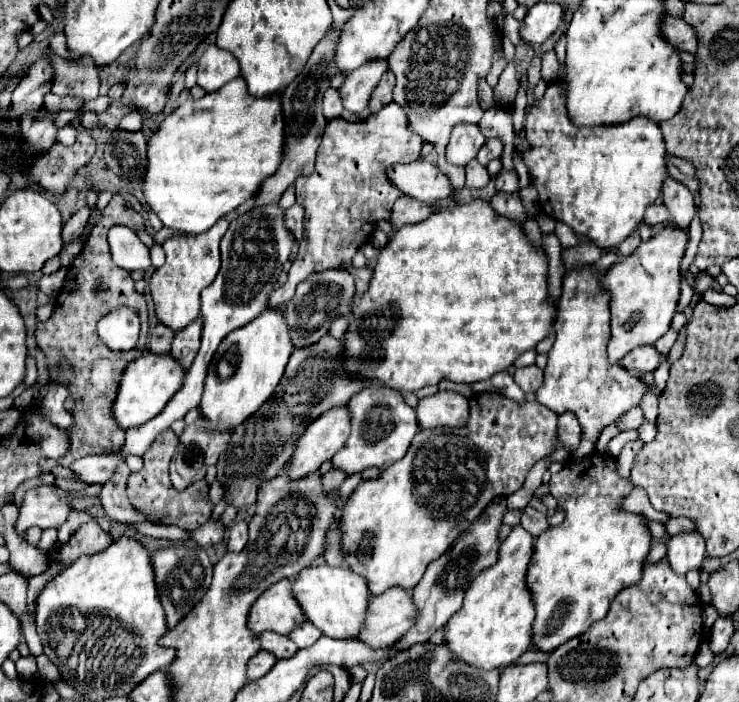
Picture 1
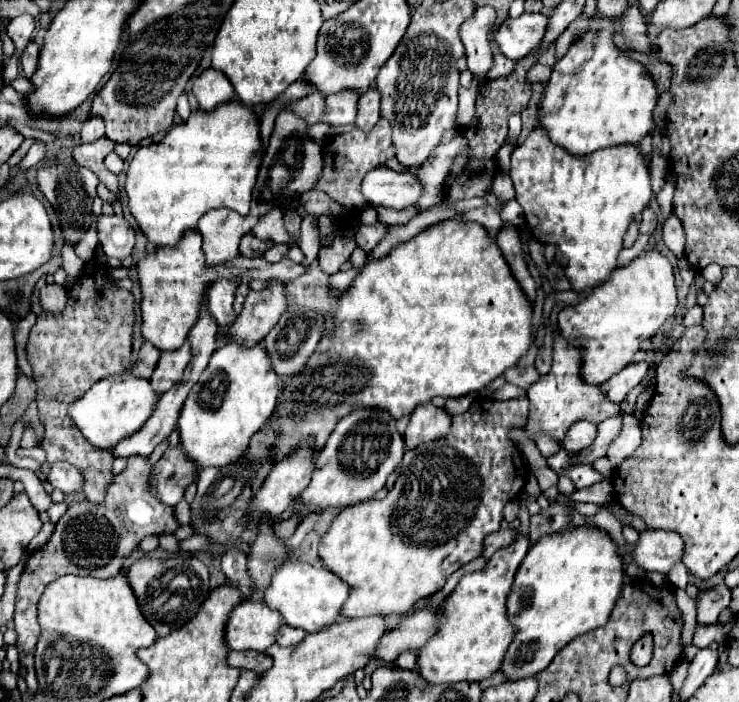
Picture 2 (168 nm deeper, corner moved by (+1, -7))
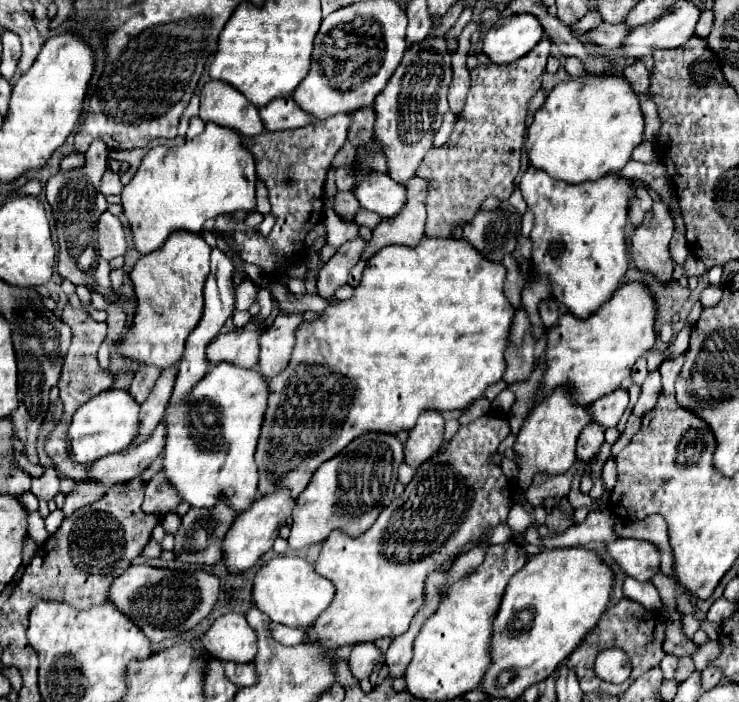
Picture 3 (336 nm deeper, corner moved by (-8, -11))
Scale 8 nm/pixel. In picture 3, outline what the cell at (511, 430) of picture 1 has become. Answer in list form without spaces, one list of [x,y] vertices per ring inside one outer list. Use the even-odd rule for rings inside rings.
[[[488,412],[478,420],[460,426],[456,436],[436,456],[420,464],[412,482],[404,488],[402,496],[392,500],[388,508],[380,512],[368,532],[352,538],[342,532],[332,532],[324,542],[324,548],[314,564],[320,576],[328,578],[336,586],[336,596],[330,608],[312,626],[310,640],[324,642],[328,648],[354,646],[360,642],[374,642],[382,636],[396,638],[404,634],[424,604],[424,584],[432,572],[440,572],[444,564],[452,564],[466,544],[478,544],[486,530],[492,530],[506,522],[512,508],[512,488],[502,468],[492,462],[500,442],[508,436],[510,422],[504,414]]]

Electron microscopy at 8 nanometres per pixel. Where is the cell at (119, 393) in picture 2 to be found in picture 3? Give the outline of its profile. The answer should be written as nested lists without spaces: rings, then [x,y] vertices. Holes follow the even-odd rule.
[[[118,388],[100,392],[98,396],[88,400],[86,404],[82,404],[74,412],[72,424],[68,430],[72,458],[80,464],[92,464],[98,458],[104,458],[108,454],[128,448],[134,442],[136,432],[140,430],[138,410],[140,410],[140,404],[134,400],[134,396],[130,392],[118,390]]]

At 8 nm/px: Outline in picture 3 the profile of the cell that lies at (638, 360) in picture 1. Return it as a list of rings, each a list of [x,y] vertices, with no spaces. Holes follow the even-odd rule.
[[[618,388],[616,392],[610,392],[608,396],[602,396],[600,400],[596,400],[592,406],[590,406],[590,412],[592,412],[592,420],[602,424],[604,428],[610,428],[610,426],[616,426],[618,420],[622,418],[626,406],[628,406],[628,390],[624,388]]]

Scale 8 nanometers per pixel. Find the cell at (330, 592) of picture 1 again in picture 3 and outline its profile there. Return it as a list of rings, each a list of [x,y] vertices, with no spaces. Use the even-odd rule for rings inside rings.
[[[276,556],[258,570],[254,578],[252,600],[264,614],[270,616],[272,622],[306,630],[328,608],[328,604],[332,604],[334,592],[334,584],[328,578],[320,576],[304,558]]]

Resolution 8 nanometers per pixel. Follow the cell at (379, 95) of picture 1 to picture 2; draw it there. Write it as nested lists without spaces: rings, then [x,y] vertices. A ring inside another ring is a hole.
[[[371,90],[365,92],[363,96],[359,96],[357,102],[357,128],[359,130],[371,130],[375,124],[379,122],[379,92]]]

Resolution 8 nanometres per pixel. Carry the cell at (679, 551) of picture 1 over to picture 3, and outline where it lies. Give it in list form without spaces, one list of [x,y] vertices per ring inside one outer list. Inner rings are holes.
[[[620,538],[608,544],[612,558],[636,580],[650,580],[660,570],[660,550],[648,540]]]

